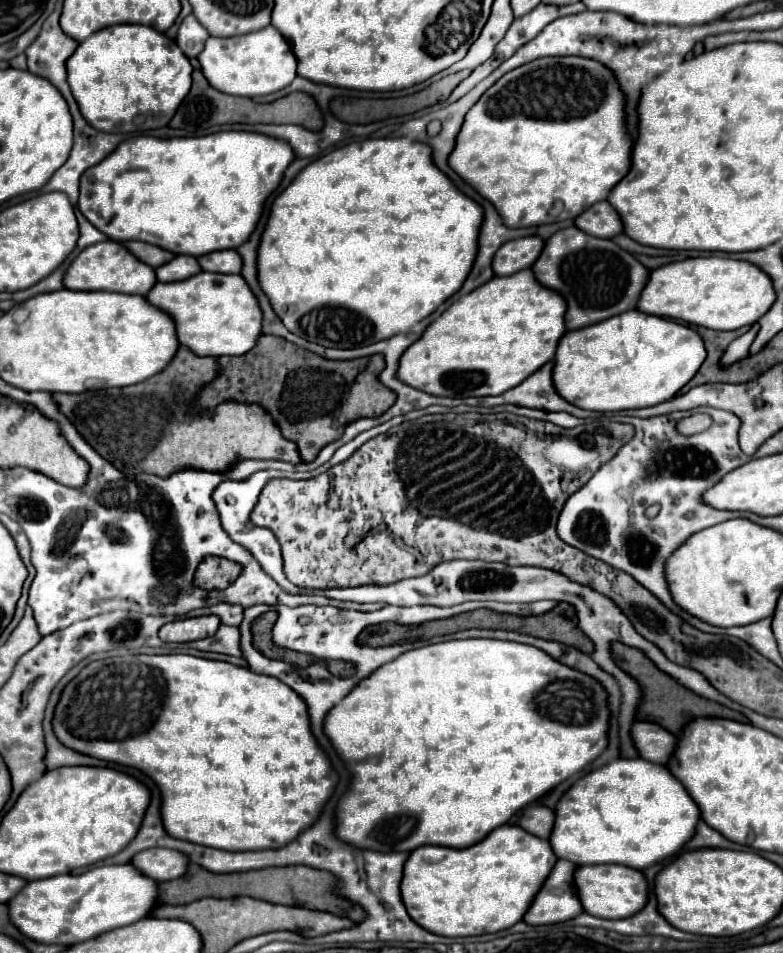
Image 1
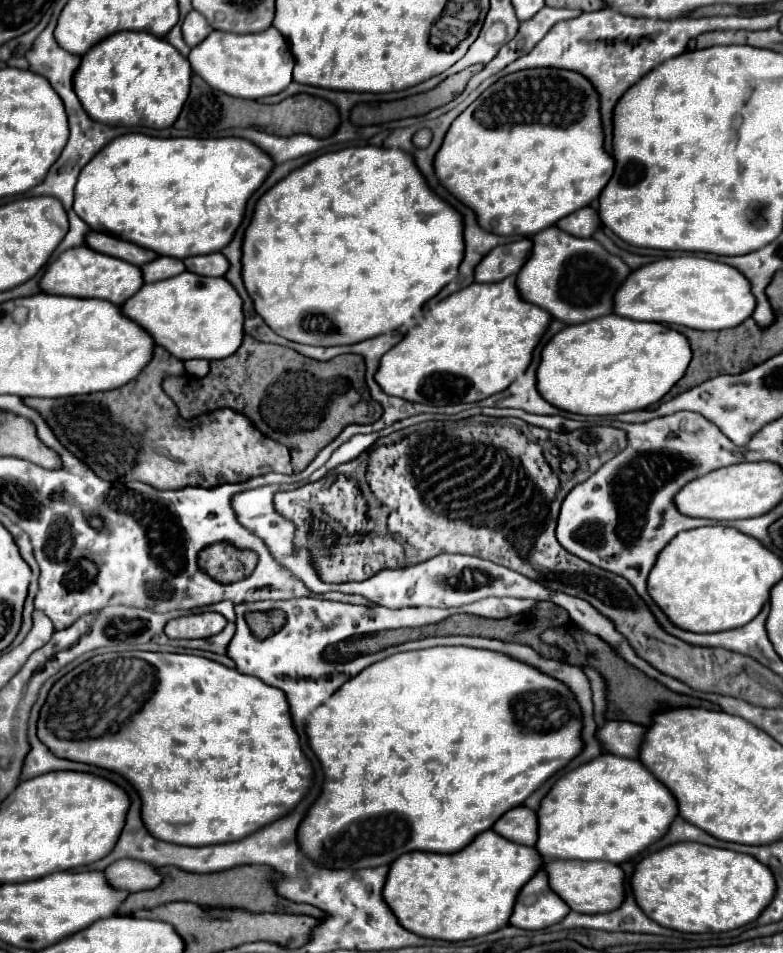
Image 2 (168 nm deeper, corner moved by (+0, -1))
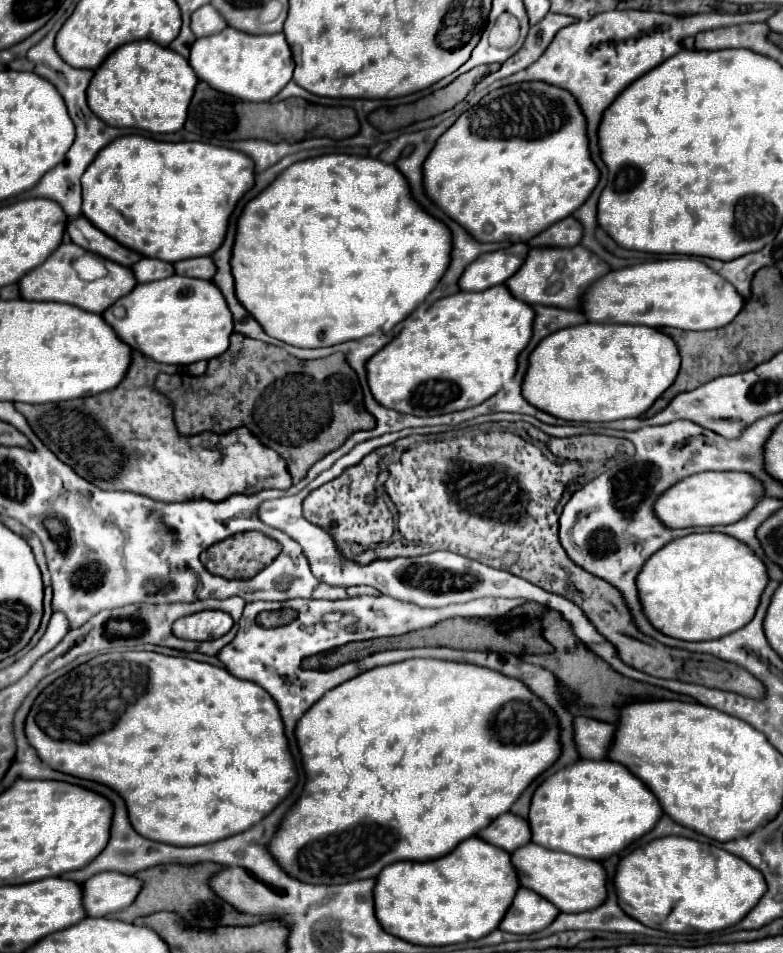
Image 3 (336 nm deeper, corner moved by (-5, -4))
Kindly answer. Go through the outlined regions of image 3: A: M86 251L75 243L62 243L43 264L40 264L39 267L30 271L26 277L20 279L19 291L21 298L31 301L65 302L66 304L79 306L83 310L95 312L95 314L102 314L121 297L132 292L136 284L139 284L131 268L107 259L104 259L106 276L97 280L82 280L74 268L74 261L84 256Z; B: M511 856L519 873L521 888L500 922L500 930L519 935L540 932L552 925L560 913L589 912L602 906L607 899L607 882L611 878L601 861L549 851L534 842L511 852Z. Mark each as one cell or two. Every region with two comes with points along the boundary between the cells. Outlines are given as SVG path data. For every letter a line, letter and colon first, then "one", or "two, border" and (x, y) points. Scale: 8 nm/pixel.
A: one
B: two, border (521, 887), (530, 887), (548, 899), (560, 912)

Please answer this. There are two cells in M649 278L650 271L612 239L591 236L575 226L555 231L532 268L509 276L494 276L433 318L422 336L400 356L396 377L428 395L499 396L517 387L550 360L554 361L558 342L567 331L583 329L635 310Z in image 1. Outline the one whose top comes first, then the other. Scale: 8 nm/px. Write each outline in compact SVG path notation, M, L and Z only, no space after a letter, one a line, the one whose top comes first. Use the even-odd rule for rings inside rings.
M575 226L550 235L530 271L535 273L536 280L543 287L563 295L567 331L583 329L622 312L635 310L650 278L650 271L615 241L591 236Z
M530 269L509 276L494 276L452 305L433 318L422 336L400 356L398 380L428 395L456 398L499 396L517 387L550 360L554 361L558 342L567 332L563 295L543 287Z

